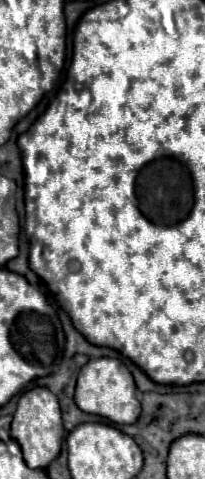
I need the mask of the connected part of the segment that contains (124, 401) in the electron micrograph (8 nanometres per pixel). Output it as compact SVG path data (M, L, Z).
M100 357L100 359L90 359L78 375L76 381L76 405L86 411L94 413L100 417L110 419L112 423L134 423L140 415L140 401L136 399L136 385L134 377L128 371L128 367L112 357Z

